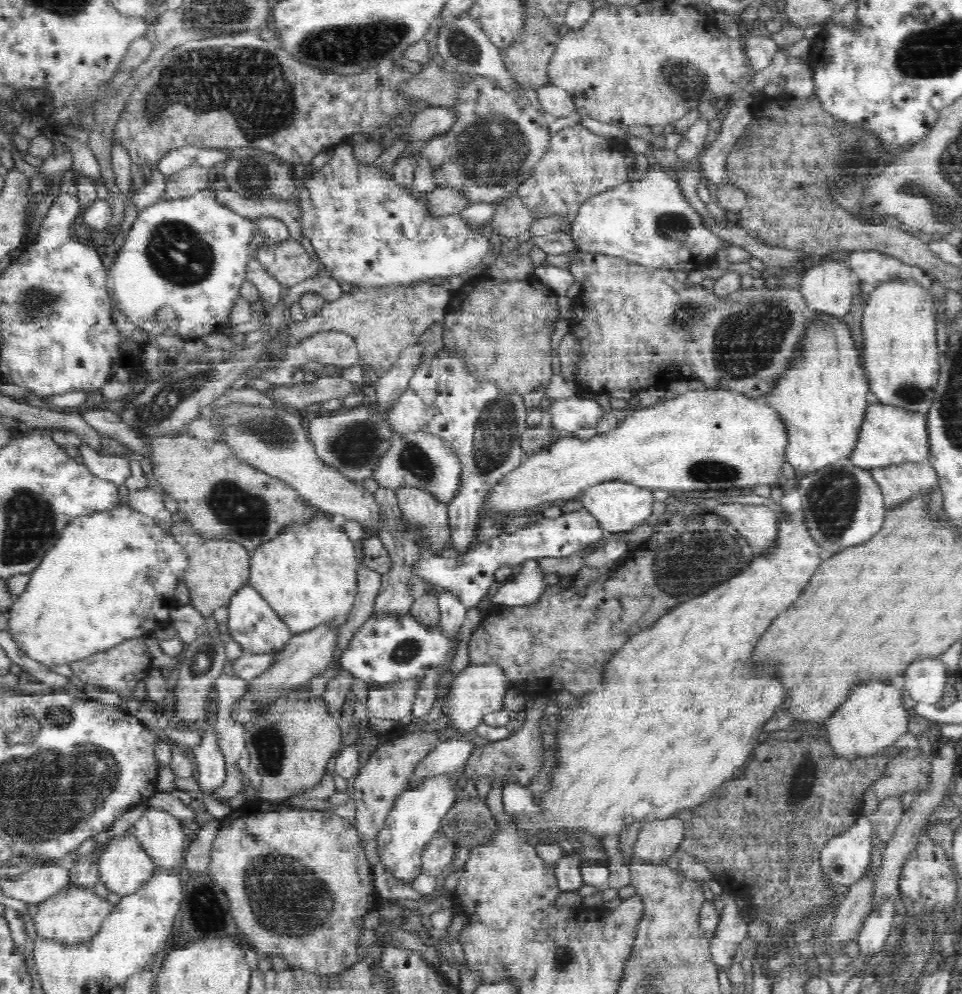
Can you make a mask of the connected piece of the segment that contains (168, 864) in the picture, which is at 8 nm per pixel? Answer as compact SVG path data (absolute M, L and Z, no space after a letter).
M148 807L131 832L159 870L183 872L185 824L169 813Z

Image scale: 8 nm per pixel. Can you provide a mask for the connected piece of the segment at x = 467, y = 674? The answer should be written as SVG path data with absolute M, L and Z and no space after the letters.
M468 662L451 683L451 690L447 694L446 711L452 726L459 734L476 729L483 722L483 716L489 712L502 710L504 698L510 688L515 688L515 682L499 663Z

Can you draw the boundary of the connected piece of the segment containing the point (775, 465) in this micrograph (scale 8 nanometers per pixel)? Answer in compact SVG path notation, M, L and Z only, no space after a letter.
M724 387L705 390L686 390L676 398L655 403L621 416L621 423L614 432L596 435L588 440L577 437L559 437L545 448L526 455L516 470L488 494L486 508L493 514L520 514L542 503L570 500L580 496L589 486L607 480L623 480L644 488L668 488L674 492L710 490L722 493L738 493L744 488L758 488L781 484L784 480L782 466L788 462L790 433L780 411L764 397L752 397L744 391Z

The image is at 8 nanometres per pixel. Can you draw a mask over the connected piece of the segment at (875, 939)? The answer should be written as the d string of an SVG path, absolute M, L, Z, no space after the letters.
M890 900L867 916L863 927L855 938L858 956L868 960L882 950L890 930L893 930L891 926L895 915L893 907L894 903Z

